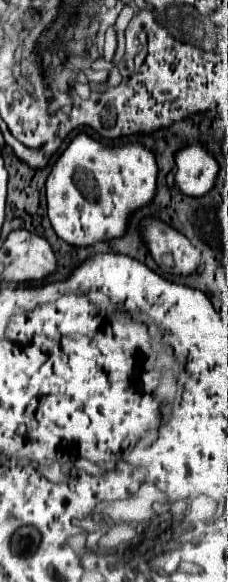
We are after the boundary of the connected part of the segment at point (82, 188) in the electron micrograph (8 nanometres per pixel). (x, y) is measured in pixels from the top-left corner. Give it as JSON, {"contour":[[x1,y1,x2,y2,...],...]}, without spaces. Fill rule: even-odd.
{"contour":[[80,133,58,157,46,181,48,219,60,239,74,247,90,247,98,241,124,237,130,215,154,201,156,193,154,155,138,143,108,147]]}

